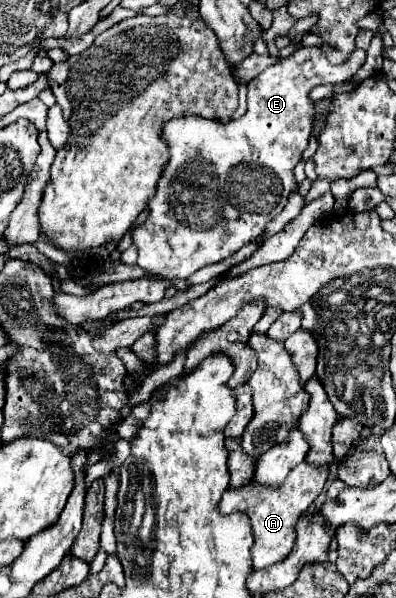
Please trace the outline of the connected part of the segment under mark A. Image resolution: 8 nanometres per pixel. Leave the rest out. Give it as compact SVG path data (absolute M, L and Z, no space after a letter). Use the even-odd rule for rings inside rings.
M300 463L290 471L284 485L280 485L278 489L264 489L264 487L256 487L254 483L248 483L246 487L230 489L228 493L224 493L224 497L218 503L222 515L240 511L250 517L252 535L254 535L254 547L252 547L254 571L274 565L290 553L294 545L294 525L302 517L302 511L306 511L312 505L312 501L320 495L326 479L328 479L328 467L312 467L308 463Z

